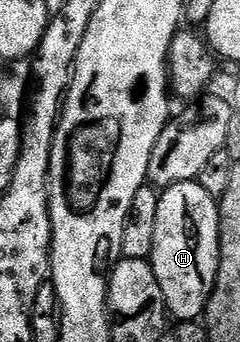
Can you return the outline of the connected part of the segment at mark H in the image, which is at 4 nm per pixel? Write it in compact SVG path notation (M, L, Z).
M184 180L170 184L158 195L155 214L155 236L151 263L159 290L163 290L163 302L166 313L177 320L200 321L209 304L209 295L217 280L217 264L221 260L221 214L218 201L196 180Z

